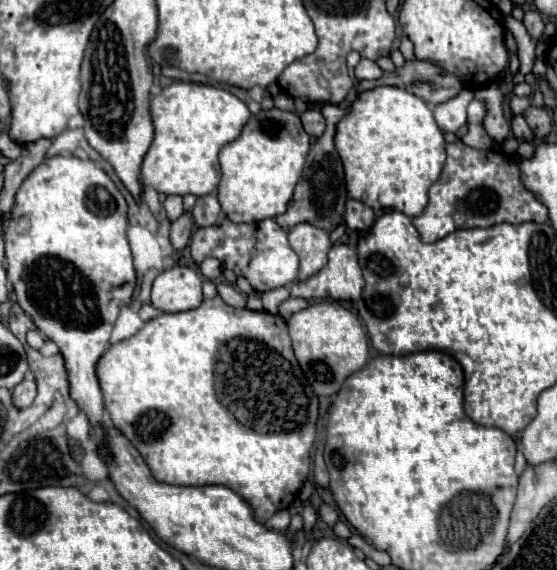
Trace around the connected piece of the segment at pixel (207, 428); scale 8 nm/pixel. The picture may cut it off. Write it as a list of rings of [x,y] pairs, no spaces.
[[[219,296],[211,300],[203,300],[199,308],[187,310],[187,312],[175,312],[175,314],[161,314],[149,322],[131,338],[117,342],[105,350],[105,356],[97,362],[97,380],[101,384],[105,408],[109,412],[109,418],[113,426],[139,450],[143,460],[153,472],[153,478],[165,484],[177,484],[177,486],[205,486],[205,484],[221,484],[237,492],[249,506],[253,508],[255,520],[265,524],[275,512],[289,508],[293,500],[297,498],[297,492],[301,490],[307,474],[309,474],[309,454],[311,446],[315,442],[315,422],[317,422],[317,396],[311,388],[311,384],[305,380],[293,350],[291,340],[287,334],[287,324],[279,314],[269,312],[253,312],[249,308],[233,308],[227,306]]]

